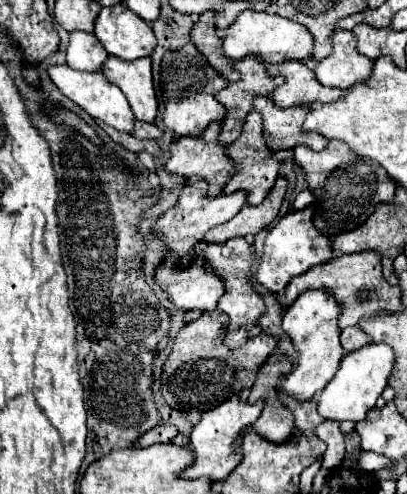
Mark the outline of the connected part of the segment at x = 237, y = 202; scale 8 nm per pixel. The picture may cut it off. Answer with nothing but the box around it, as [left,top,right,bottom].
[155,179,247,261]

